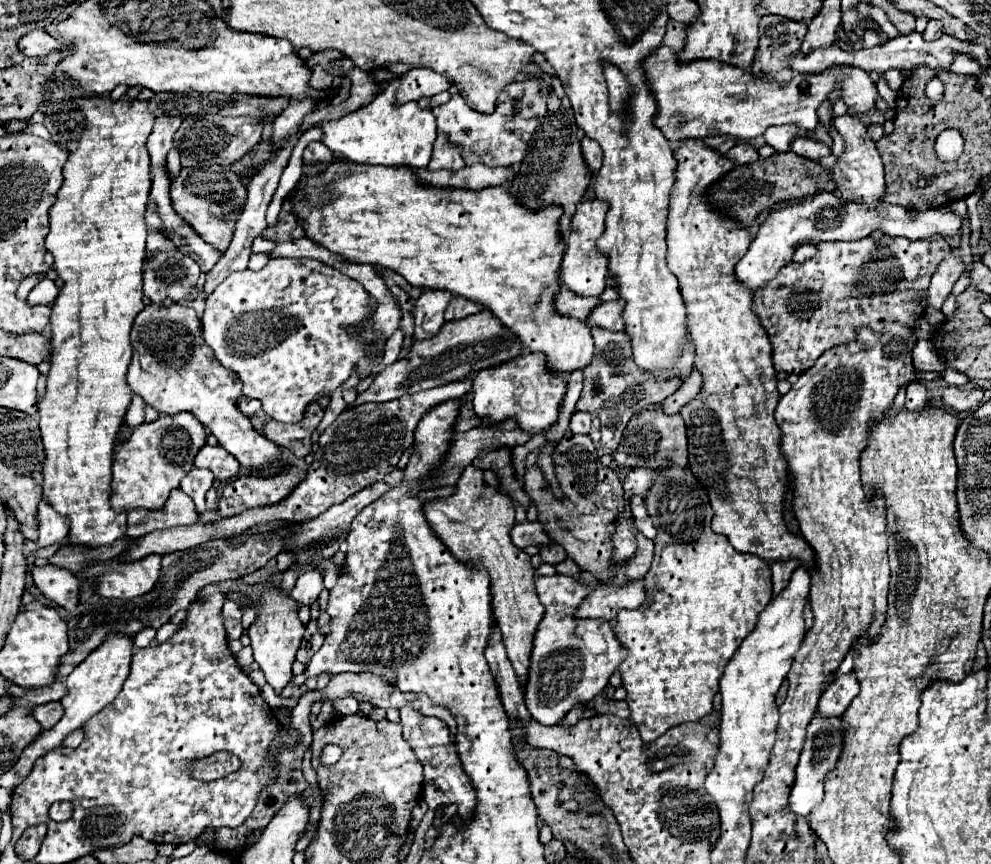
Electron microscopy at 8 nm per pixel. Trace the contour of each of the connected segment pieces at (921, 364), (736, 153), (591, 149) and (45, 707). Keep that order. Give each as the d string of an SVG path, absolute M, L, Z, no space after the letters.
M918 340L914 352L912 352L912 362L916 370L926 370L926 372L938 372L942 376L944 364L938 360L938 354L932 346L930 340Z
M738 142L734 148L728 150L726 156L732 158L732 162L736 162L736 164L746 164L746 162L754 162L758 158L758 152L756 152L756 148L752 144Z
M584 136L582 138L582 152L584 152L586 164L590 166L590 170L596 172L602 166L602 148L600 148L600 144L596 144L596 140Z
M52 702L52 704L42 704L34 708L34 718L40 722L40 726L44 730L54 728L54 724L64 716L64 708L60 702Z

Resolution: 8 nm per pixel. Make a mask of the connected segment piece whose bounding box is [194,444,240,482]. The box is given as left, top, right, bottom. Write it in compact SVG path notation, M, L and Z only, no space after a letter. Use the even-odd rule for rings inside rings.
M204 446L200 448L196 460L194 460L196 468L208 468L210 472L214 472L214 476L218 480L232 480L238 474L238 466L236 458L228 452L224 452L224 448L220 446Z

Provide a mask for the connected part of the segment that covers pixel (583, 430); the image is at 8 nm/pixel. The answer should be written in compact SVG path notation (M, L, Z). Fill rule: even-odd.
M576 412L570 418L570 430L576 434L588 434L590 432L590 416L586 412Z

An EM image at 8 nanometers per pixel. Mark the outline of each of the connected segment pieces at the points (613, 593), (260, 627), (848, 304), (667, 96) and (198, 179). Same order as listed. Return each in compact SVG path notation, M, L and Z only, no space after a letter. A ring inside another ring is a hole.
M642 580L630 582L630 586L598 586L580 602L576 618L614 620L620 608L638 608L644 602L646 592Z
M266 588L262 600L256 602L256 610L260 612L254 624L248 630L254 648L254 660L260 664L260 670L266 676L266 682L280 696L284 686L292 680L292 664L296 660L296 652L302 644L304 624L298 620L298 604L290 596L282 596L276 588Z
M942 236L918 242L898 238L898 248L880 240L876 246L872 238L824 242L816 244L816 254L810 260L780 268L774 280L754 290L752 306L768 332L774 368L786 374L802 374L824 350L852 340L856 328L878 332L888 322L914 324L926 308L930 276L950 250Z
M660 46L656 52L652 52L648 60L644 60L644 68L658 102L654 124L670 142L720 134L752 140L764 134L766 128L782 124L796 124L812 132L818 126L816 110L834 88L840 88L842 100L852 112L856 110L856 114L870 112L878 98L874 82L870 80L868 72L860 68L832 68L822 74L796 74L790 86L778 86L774 80L768 80L768 76L756 78L750 72L724 62L696 60L680 64L668 46Z
M182 168L178 178L170 180L170 200L178 216L188 220L188 224L204 238L212 248L218 252L224 252L232 240L234 234L234 216L232 220L224 220L232 212L238 212L244 206L246 200L246 188L240 184L238 176L224 170L220 176L208 176L202 170L192 170L192 168Z

